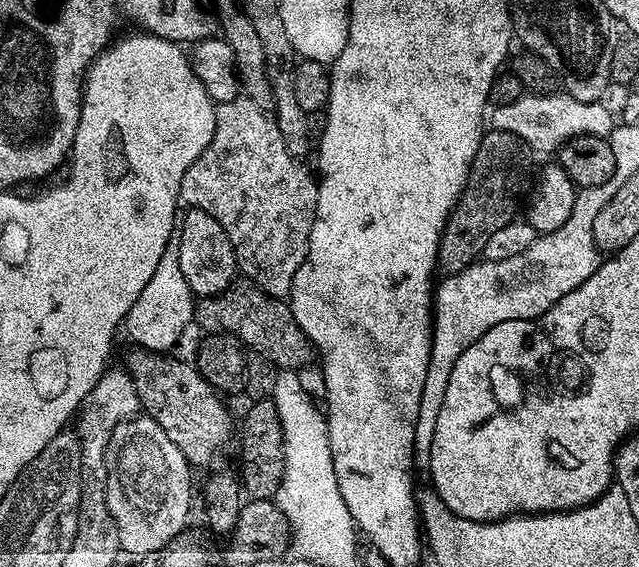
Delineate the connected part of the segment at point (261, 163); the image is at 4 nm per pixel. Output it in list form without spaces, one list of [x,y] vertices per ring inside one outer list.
[[[238,97],[222,103],[216,109],[216,128],[210,145],[186,169],[180,186],[181,200],[189,208],[210,213],[226,229],[230,245],[236,254],[236,265],[241,276],[261,287],[273,299],[287,300],[292,293],[294,273],[306,261],[310,245],[310,229],[316,220],[318,179],[303,167],[301,160],[290,153],[278,129],[275,118],[253,99]]]

